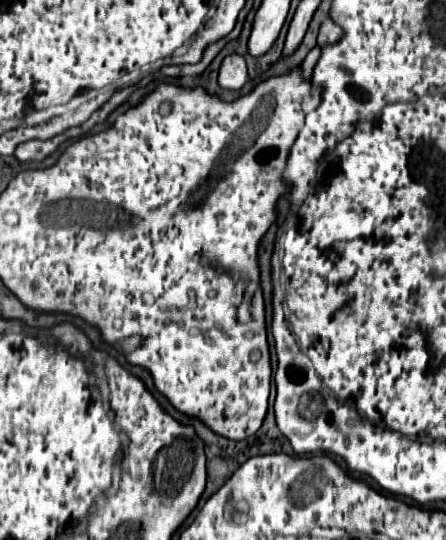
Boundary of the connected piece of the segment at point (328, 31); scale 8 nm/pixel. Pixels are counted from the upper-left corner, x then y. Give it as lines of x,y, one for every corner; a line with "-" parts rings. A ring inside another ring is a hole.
327,17
319,29
319,39
317,39
319,47
331,45
331,41
339,41
339,37
343,37
343,29
339,29
339,25
335,25
335,21
331,21
331,17

